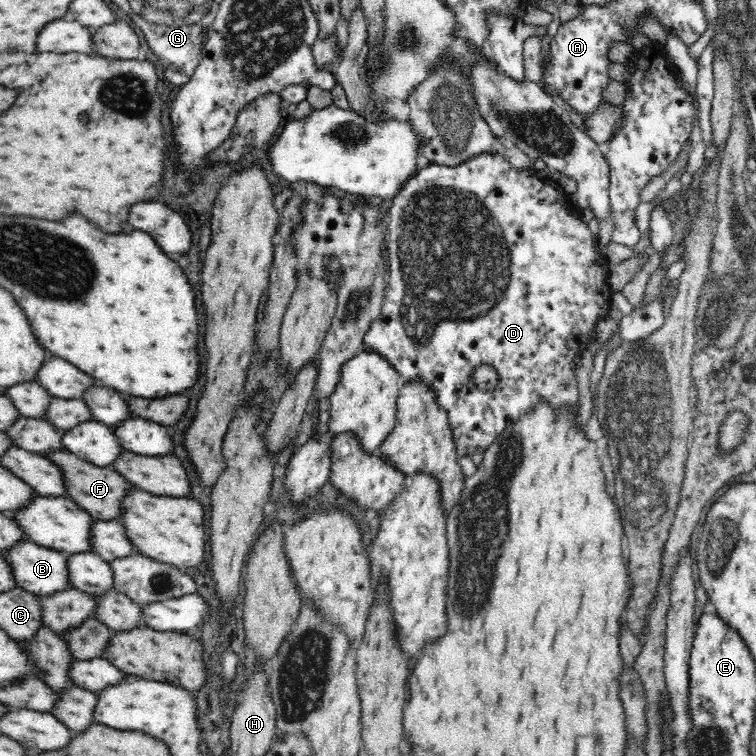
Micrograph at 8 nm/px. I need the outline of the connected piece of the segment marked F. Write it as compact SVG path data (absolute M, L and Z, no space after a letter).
M66 449L46 452L44 457L54 461L62 469L66 493L76 504L92 515L93 520L104 520L106 522L108 520L120 521L120 516L122 516L122 511L120 511L122 510L122 500L134 488L130 481L126 480L124 476L120 475L113 468L96 466L78 458L78 456L68 452Z

